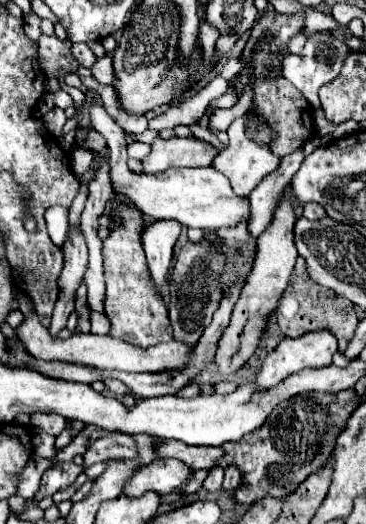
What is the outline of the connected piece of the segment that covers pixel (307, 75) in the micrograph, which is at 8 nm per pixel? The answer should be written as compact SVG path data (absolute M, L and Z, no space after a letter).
M310 37L302 49L300 55L288 55L282 63L282 75L308 99L308 103L312 107L320 107L320 101L318 101L318 89L326 83L330 83L334 77L338 77L340 69L342 69L342 63L348 55L348 47L342 39L330 39L330 41L324 41L320 37Z

